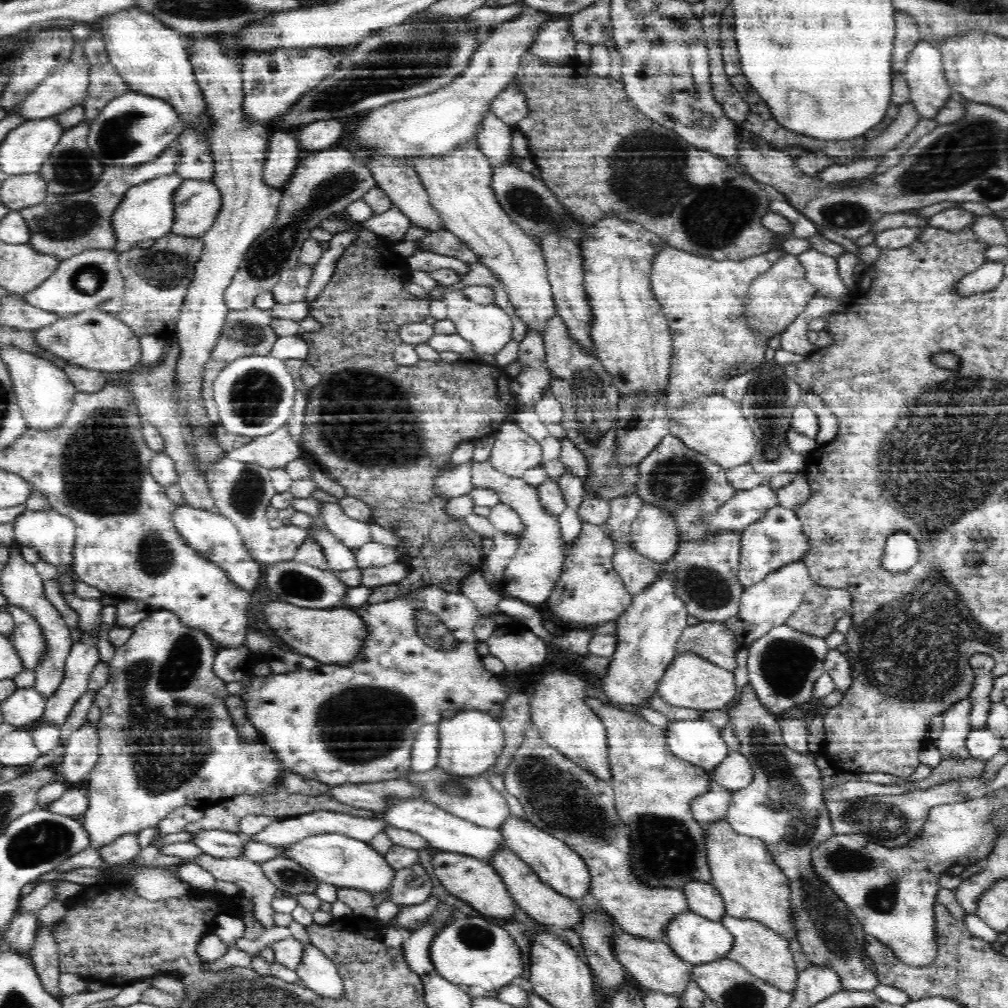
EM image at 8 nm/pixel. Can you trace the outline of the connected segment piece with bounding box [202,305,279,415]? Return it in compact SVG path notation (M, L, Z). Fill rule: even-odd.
M252 305L244 310L229 310L225 318L224 326L217 339L216 346L205 364L202 395L204 404L208 407L208 414L216 414L217 408L213 399L213 382L216 380L218 372L226 365L230 365L238 358L248 355L270 355L276 340L279 338L272 330L271 320L274 316L270 310L262 310Z

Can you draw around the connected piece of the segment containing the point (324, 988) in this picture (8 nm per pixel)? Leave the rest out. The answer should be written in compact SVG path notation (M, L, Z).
M311 942L303 945L302 962L296 968L299 981L310 990L331 999L341 999L349 993L344 990L342 978L330 958L326 958L322 950Z

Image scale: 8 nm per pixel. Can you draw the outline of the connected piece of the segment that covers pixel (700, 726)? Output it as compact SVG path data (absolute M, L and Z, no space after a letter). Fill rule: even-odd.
M702 719L672 721L664 732L667 746L677 758L707 771L718 767L730 754L721 730Z

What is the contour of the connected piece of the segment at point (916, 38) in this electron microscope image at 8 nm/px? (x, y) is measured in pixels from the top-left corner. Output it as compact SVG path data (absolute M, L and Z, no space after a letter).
M895 10L896 38L892 46L892 66L896 72L904 73L904 62L910 51L921 41L919 27L909 14Z

